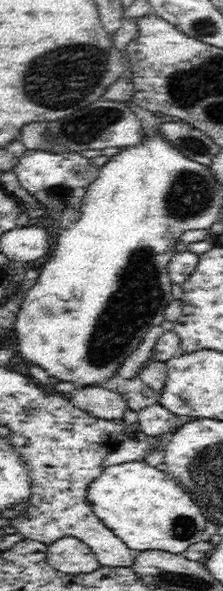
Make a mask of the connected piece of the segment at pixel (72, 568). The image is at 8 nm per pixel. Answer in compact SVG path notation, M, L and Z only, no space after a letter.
M64 536L49 544L47 563L62 573L72 575L88 574L101 566L91 548L73 536Z

